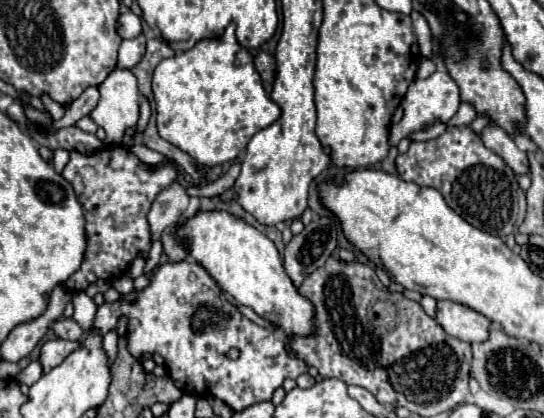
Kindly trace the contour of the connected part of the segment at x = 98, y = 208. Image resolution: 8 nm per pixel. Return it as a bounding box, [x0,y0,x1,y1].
[62,147,178,291]

